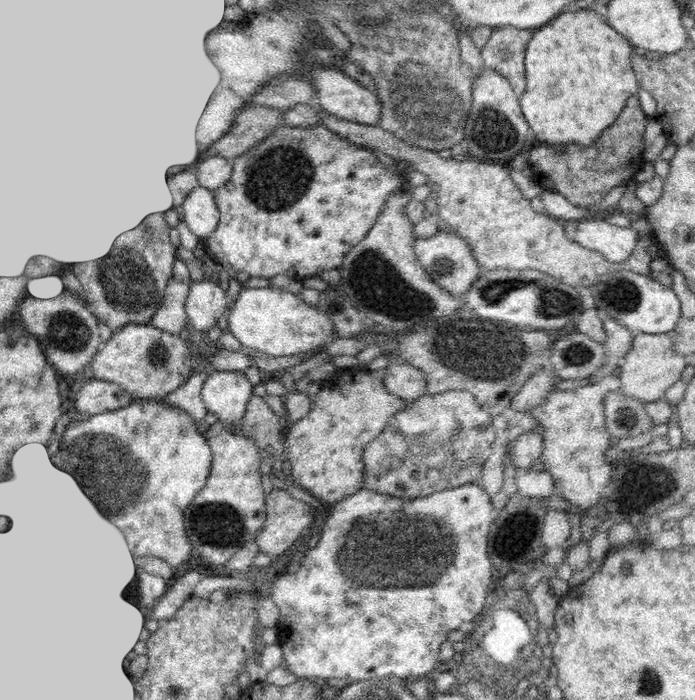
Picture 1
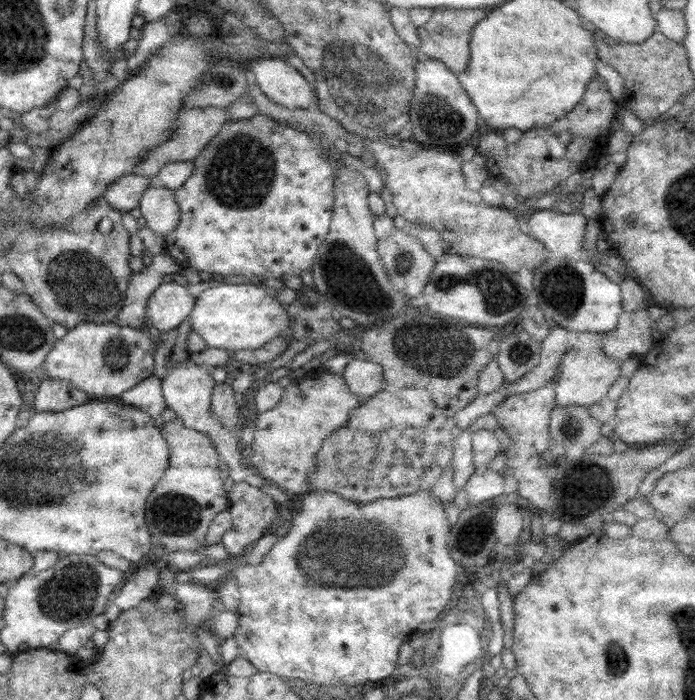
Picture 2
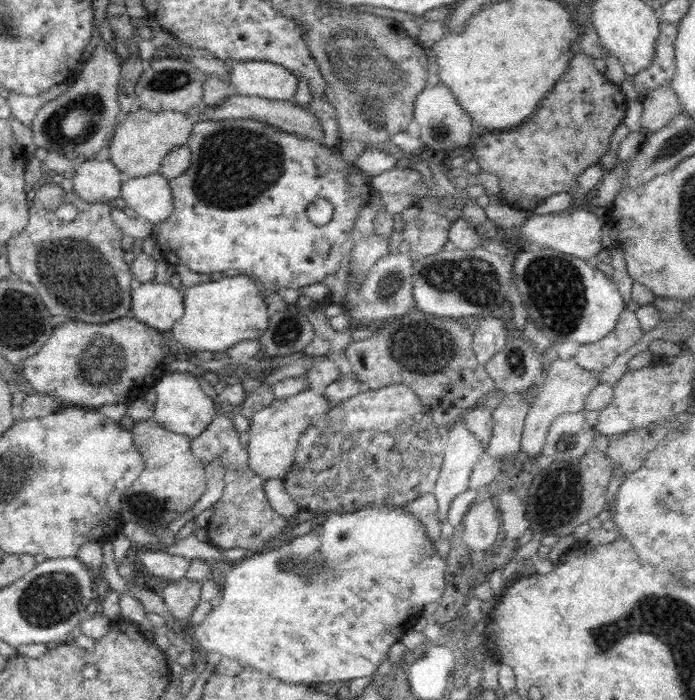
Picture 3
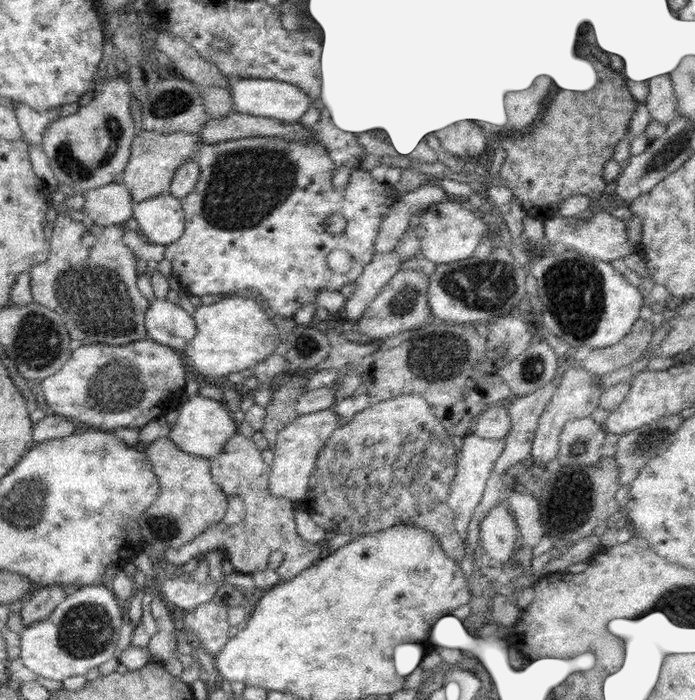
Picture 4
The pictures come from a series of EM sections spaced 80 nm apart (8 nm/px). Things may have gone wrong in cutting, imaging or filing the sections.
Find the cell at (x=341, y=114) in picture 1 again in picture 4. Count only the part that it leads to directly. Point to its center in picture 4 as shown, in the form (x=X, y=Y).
(x=268, y=98)

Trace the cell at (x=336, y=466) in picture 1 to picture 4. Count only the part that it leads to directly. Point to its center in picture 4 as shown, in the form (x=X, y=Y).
(x=296, y=450)

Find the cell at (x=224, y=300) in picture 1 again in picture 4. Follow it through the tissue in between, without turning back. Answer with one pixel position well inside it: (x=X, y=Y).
(x=165, y=324)

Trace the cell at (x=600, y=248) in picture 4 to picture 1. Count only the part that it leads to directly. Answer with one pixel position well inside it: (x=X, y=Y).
(x=615, y=243)

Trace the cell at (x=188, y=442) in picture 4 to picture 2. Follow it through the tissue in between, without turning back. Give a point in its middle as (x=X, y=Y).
(x=188, y=391)

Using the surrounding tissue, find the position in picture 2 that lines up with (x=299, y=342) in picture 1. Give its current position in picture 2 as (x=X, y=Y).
(x=269, y=337)

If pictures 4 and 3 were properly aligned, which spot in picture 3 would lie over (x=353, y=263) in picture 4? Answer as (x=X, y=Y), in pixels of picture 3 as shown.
(x=335, y=251)

